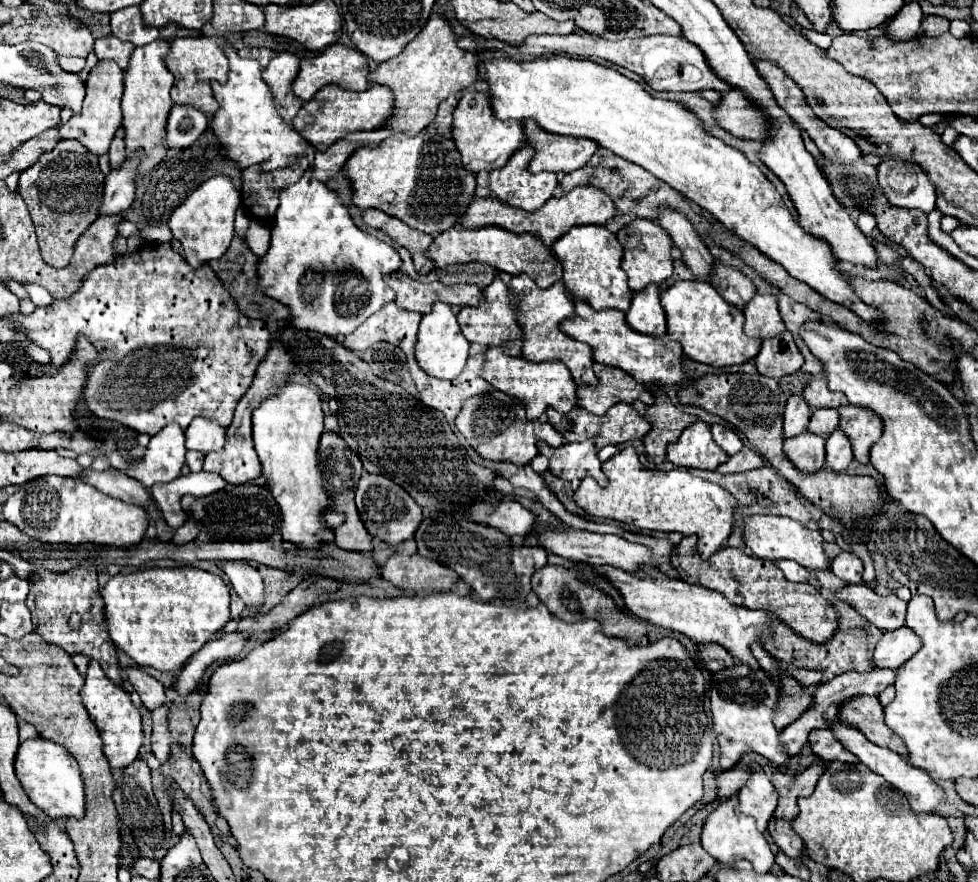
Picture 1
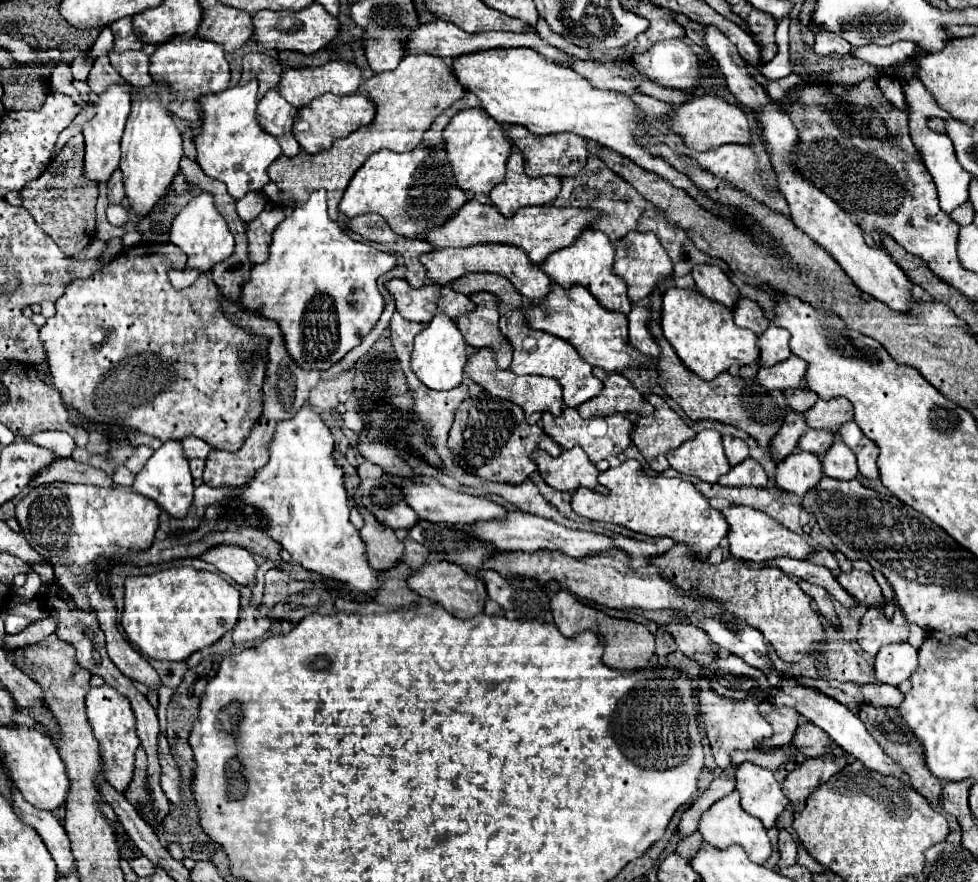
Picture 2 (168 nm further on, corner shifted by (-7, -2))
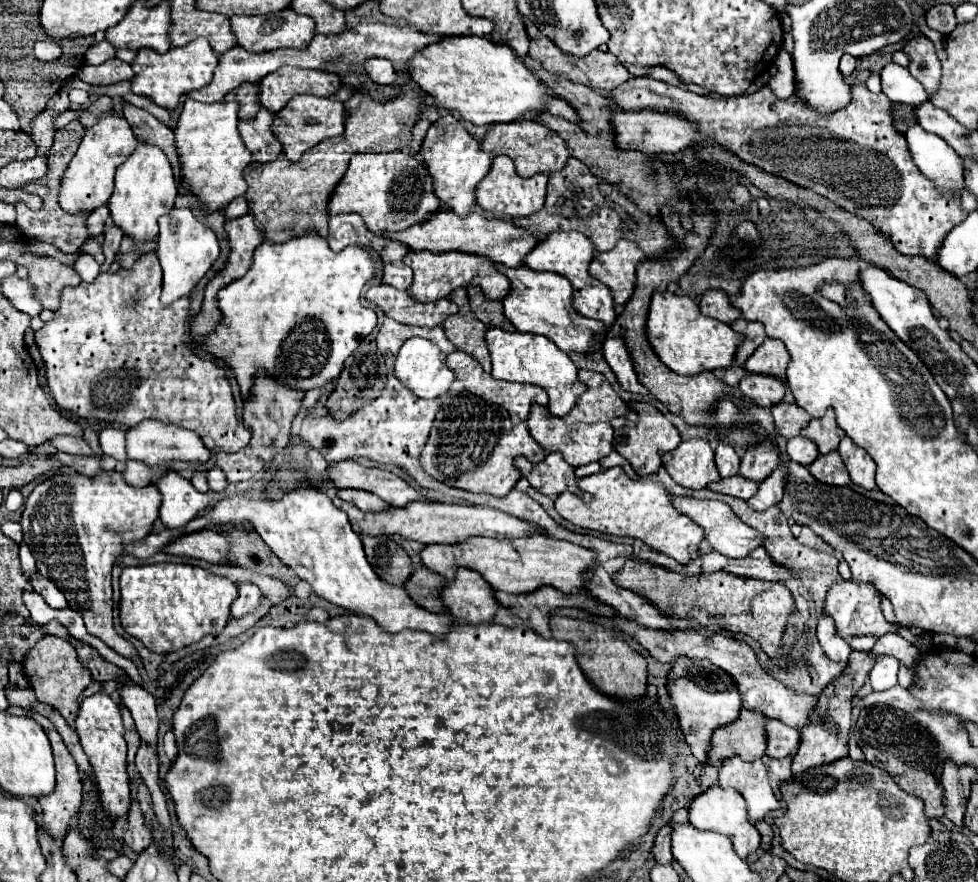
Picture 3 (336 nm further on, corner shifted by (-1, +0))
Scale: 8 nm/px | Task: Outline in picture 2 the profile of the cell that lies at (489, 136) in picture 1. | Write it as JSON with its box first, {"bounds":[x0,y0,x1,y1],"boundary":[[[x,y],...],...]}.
{"bounds":[442,110,512,194],"boundary":[[[460,110],[442,132],[446,158],[454,170],[456,186],[472,194],[490,194],[490,190],[500,184],[506,176],[506,160],[510,156],[512,144],[506,138],[502,124],[496,124],[484,110]]]}

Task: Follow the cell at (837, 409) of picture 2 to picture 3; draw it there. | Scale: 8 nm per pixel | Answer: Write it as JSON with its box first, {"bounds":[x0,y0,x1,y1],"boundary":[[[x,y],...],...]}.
{"bounds":[800,410,844,454],"boundary":[[[828,410],[822,418],[810,420],[810,424],[800,434],[814,440],[820,454],[828,454],[830,450],[836,450],[840,438],[844,436],[842,428],[836,424],[834,410]]]}

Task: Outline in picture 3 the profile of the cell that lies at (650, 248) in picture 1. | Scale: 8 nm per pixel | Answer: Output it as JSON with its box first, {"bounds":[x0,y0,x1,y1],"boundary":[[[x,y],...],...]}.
{"bounds":[590,240,644,304],"boundary":[[[622,240],[618,242],[618,246],[614,246],[612,250],[608,252],[598,252],[596,258],[592,260],[590,264],[590,274],[604,282],[610,290],[612,290],[612,296],[614,296],[614,302],[616,304],[626,304],[628,298],[632,296],[634,292],[634,286],[636,286],[636,266],[644,260],[644,254],[642,250],[638,250],[638,244],[636,242],[630,242],[630,240]]]}

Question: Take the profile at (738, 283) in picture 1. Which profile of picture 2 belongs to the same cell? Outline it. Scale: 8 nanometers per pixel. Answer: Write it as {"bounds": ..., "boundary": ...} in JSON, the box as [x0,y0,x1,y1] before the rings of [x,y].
{"bounds":[734,298,770,336],"boundary":[[[740,298],[740,304],[736,304],[734,322],[740,328],[752,330],[756,336],[760,336],[770,326],[770,320],[764,316],[762,308],[748,298]]]}

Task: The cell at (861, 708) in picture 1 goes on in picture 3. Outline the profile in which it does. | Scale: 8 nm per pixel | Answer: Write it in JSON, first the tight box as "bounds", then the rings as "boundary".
{"bounds":[856,704,944,818],"boundary":[[[878,704],[870,708],[862,708],[860,716],[856,720],[856,742],[862,748],[866,760],[882,770],[886,770],[902,790],[918,796],[924,800],[926,816],[928,818],[942,818],[944,816],[944,804],[942,804],[942,784],[940,774],[944,766],[944,756],[932,736],[920,726],[912,714]]]}

